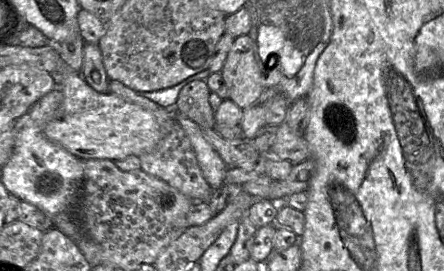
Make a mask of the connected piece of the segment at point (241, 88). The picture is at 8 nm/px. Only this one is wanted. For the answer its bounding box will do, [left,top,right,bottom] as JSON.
[220,34,266,109]

